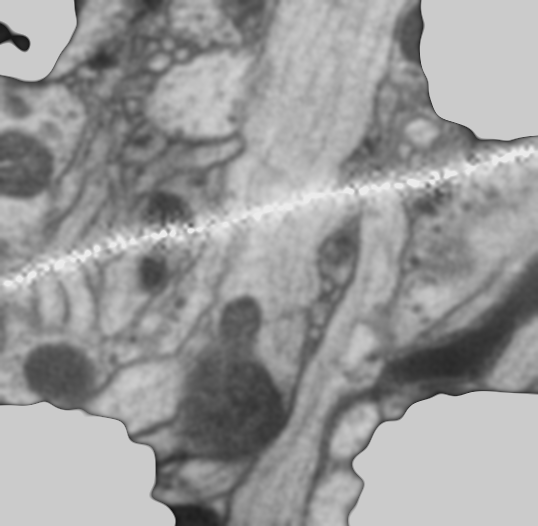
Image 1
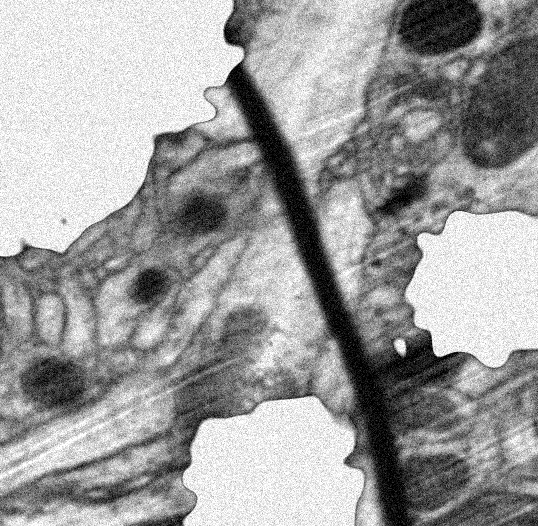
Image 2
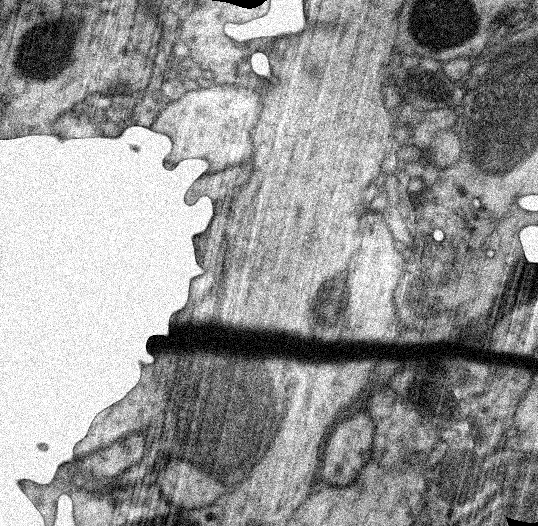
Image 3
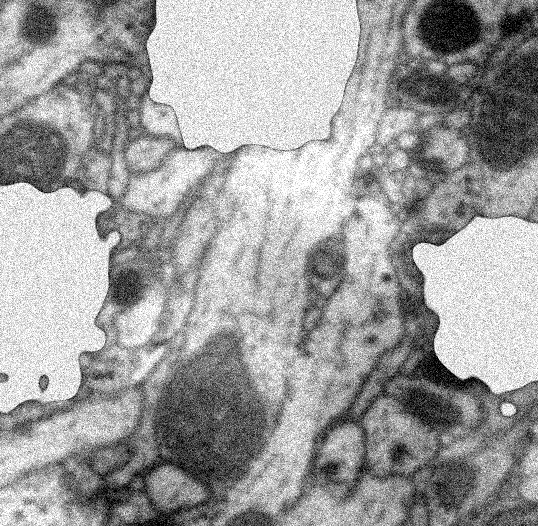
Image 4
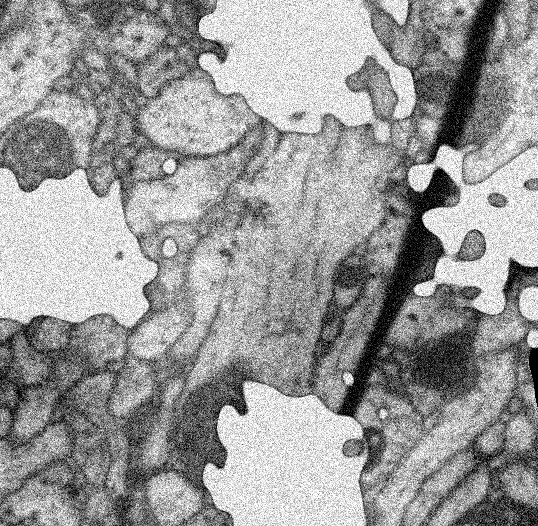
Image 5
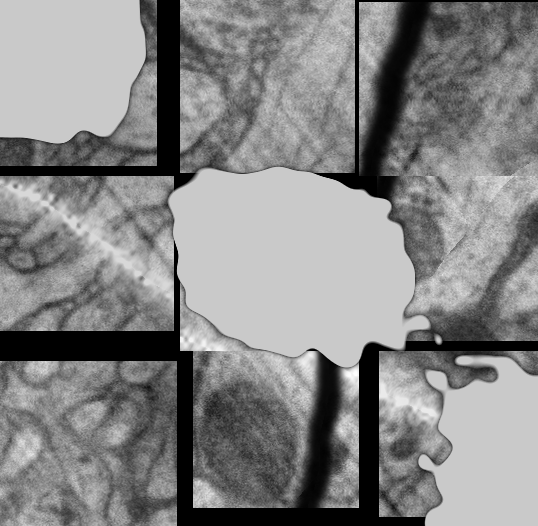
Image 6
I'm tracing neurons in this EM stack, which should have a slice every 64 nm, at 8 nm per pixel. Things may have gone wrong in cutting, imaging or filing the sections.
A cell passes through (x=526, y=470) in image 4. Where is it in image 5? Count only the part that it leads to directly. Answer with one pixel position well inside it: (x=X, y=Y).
(x=518, y=482)

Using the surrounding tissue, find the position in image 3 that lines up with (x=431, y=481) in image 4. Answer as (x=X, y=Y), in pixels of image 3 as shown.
(x=438, y=476)

